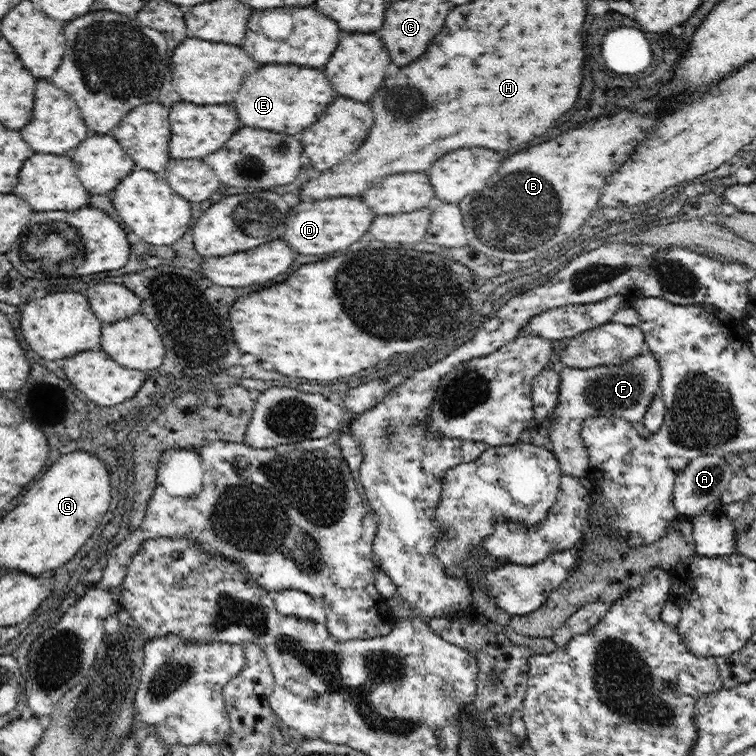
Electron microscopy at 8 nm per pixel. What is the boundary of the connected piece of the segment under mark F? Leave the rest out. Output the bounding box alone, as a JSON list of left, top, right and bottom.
[548,354,662,479]

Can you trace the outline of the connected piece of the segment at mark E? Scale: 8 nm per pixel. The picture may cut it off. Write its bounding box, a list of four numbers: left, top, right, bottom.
[234,64,334,134]

